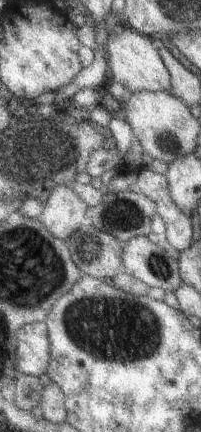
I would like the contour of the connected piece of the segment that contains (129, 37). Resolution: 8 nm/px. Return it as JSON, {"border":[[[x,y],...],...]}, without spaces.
{"border":[[[130,29],[124,33],[110,32],[105,48],[109,79],[118,81],[126,87],[127,90],[122,98],[126,102],[132,97],[132,94],[140,90],[175,93],[171,71],[160,51],[161,44],[152,41],[150,36],[146,36],[142,32],[139,33],[138,30],[131,31]]]}

